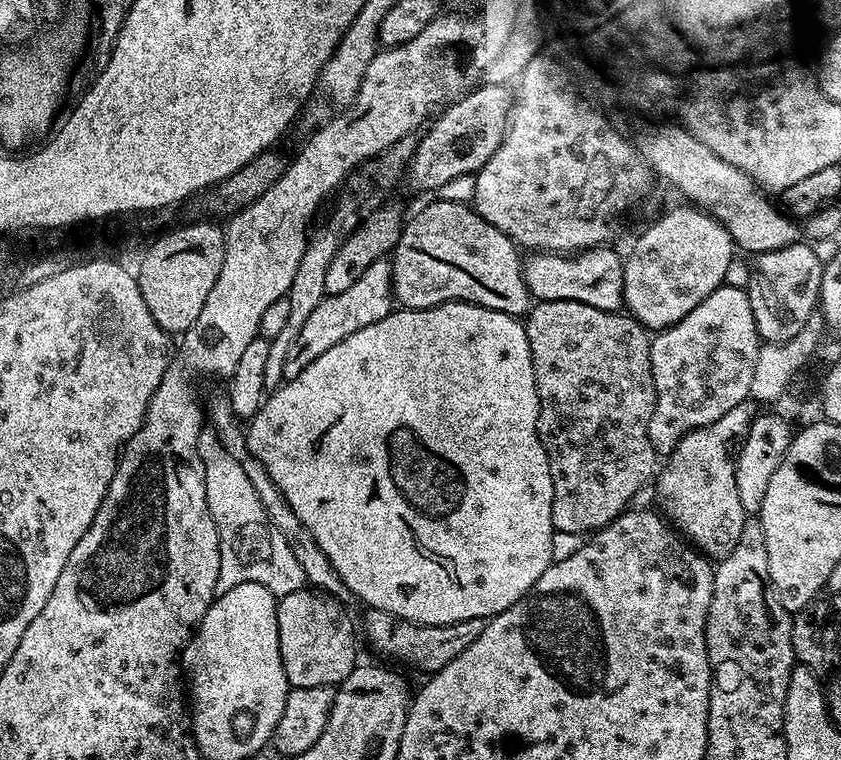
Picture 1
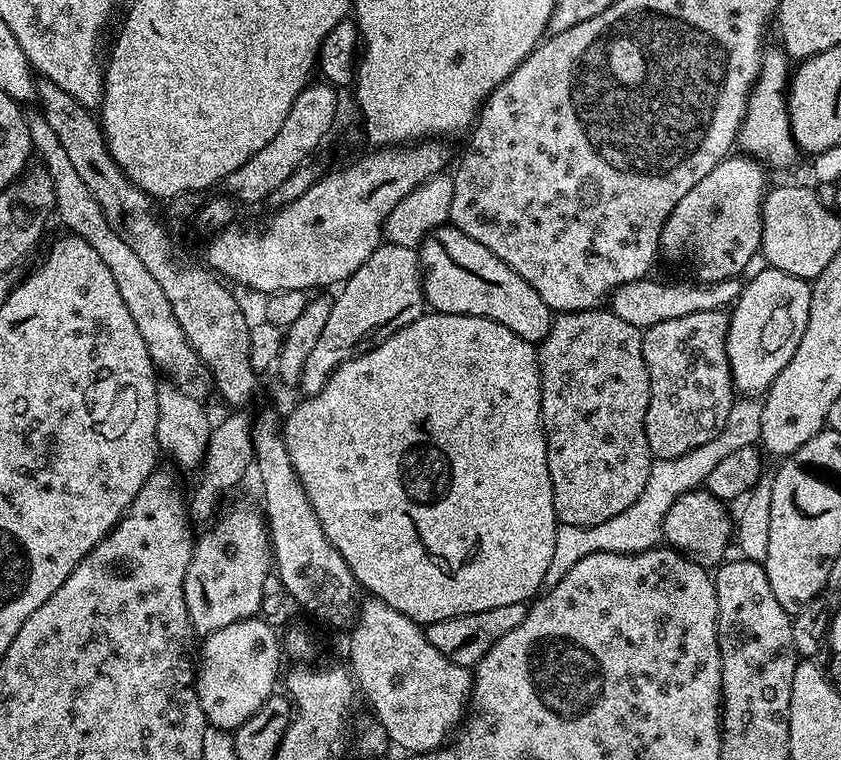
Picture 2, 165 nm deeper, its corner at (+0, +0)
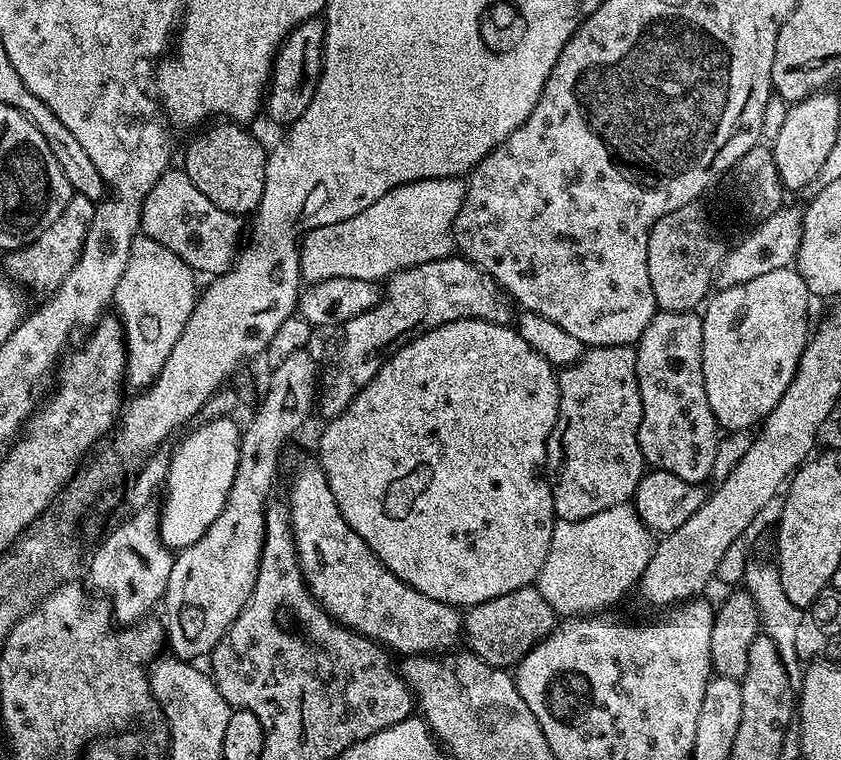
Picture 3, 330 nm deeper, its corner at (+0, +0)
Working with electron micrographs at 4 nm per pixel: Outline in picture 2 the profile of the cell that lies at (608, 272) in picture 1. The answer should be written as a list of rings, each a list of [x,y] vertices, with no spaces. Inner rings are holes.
[[[652,279],[635,280],[616,288],[610,297],[610,311],[622,318],[622,322],[630,322],[630,326],[643,330],[658,326],[658,322],[670,322],[670,318],[686,318],[686,314],[727,309],[740,297],[742,287],[739,279],[695,282],[696,284],[659,284]]]

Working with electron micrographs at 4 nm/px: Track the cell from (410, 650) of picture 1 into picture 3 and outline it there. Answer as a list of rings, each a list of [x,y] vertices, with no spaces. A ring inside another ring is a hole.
[[[534,587],[510,590],[498,598],[490,598],[481,604],[474,604],[462,616],[462,640],[467,651],[473,656],[482,658],[495,668],[511,669],[520,663],[521,658],[536,643],[556,627],[558,617],[551,606],[542,598],[540,591]]]

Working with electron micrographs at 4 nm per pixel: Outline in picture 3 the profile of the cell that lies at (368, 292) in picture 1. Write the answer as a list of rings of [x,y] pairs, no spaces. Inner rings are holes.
[[[459,254],[395,272],[383,285],[380,303],[366,310],[366,314],[358,314],[358,318],[352,318],[339,329],[340,337],[337,338],[328,361],[325,364],[323,361],[318,372],[318,412],[324,415],[325,421],[341,416],[350,406],[350,402],[354,402],[356,395],[372,381],[374,374],[378,374],[385,360],[415,336],[455,320],[489,320],[495,324],[508,324],[510,318],[507,303],[509,304],[509,301],[500,285],[476,264],[465,260]]]

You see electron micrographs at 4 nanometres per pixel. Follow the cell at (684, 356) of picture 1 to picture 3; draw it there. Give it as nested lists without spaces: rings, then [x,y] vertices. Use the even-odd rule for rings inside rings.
[[[657,311],[656,316],[650,322],[650,326],[646,326],[646,330],[642,330],[639,340],[636,341],[634,347],[636,350],[636,377],[638,378],[638,390],[642,394],[642,422],[638,426],[638,446],[644,455],[645,465],[651,466],[653,469],[661,468],[670,474],[674,474],[674,478],[682,478],[682,482],[690,482],[691,484],[704,484],[712,475],[712,467],[714,466],[714,452],[718,448],[719,440],[722,437],[718,431],[718,425],[714,414],[710,410],[710,402],[706,398],[706,386],[702,378],[702,326],[703,319],[695,311],[691,312],[662,312]]]

